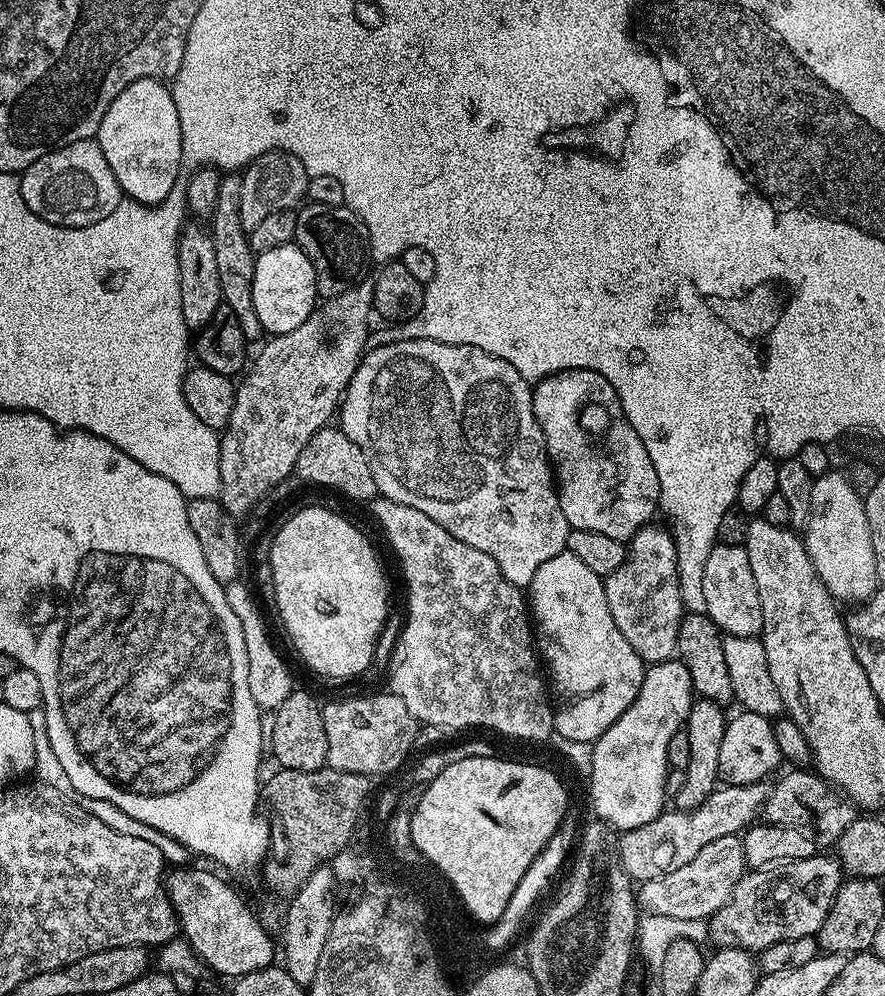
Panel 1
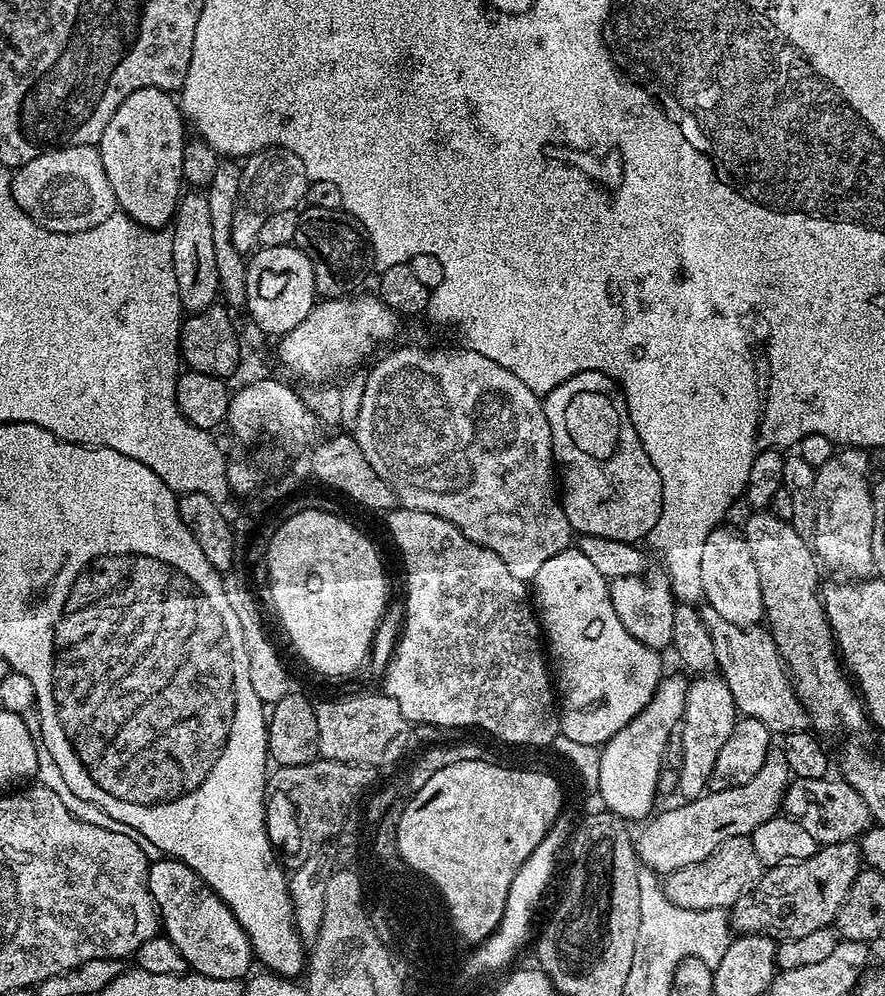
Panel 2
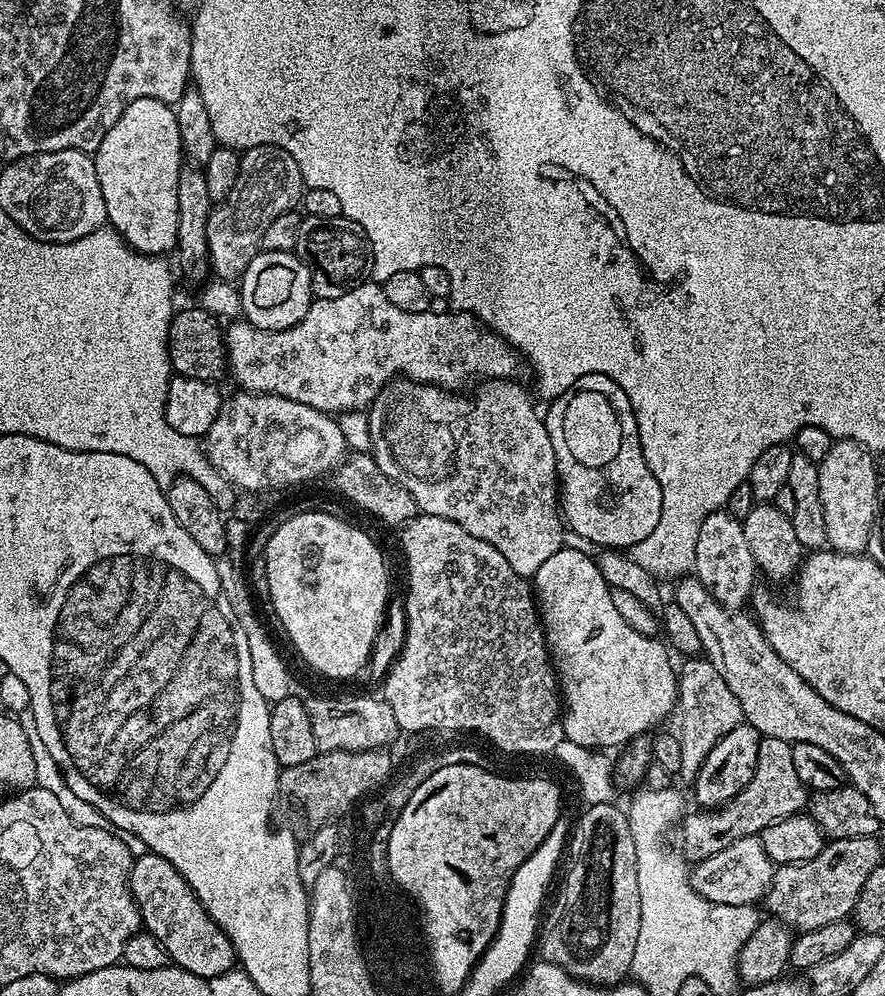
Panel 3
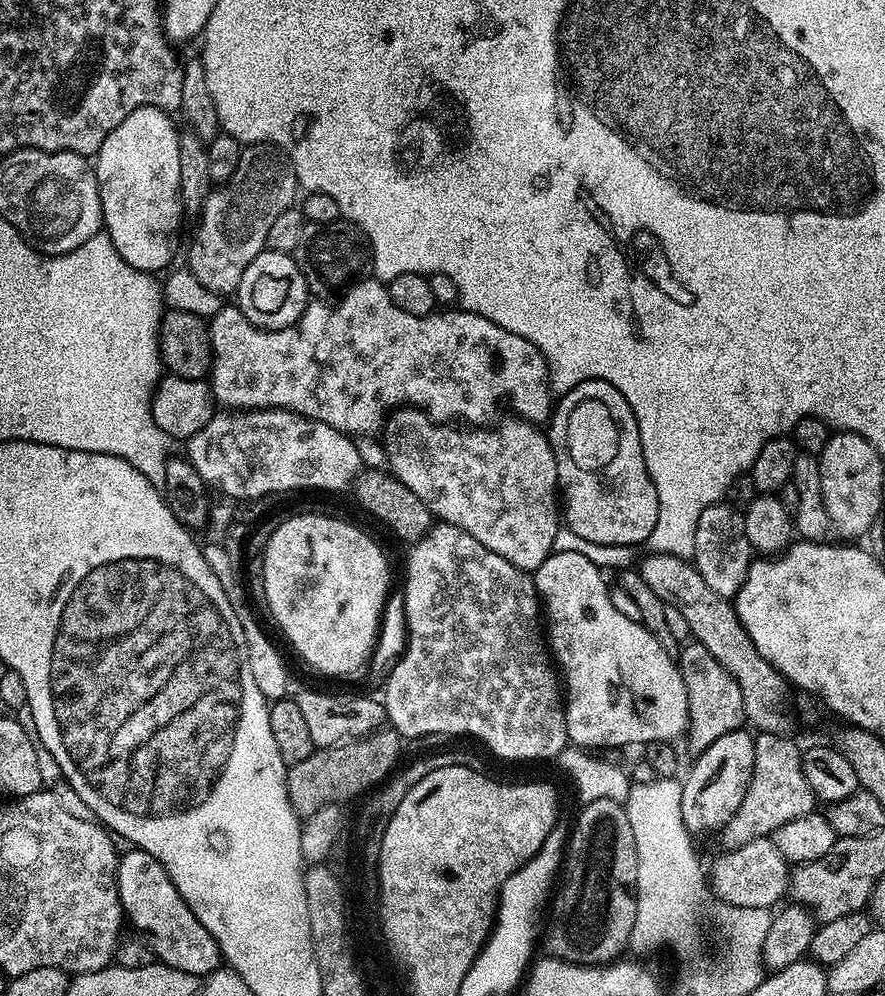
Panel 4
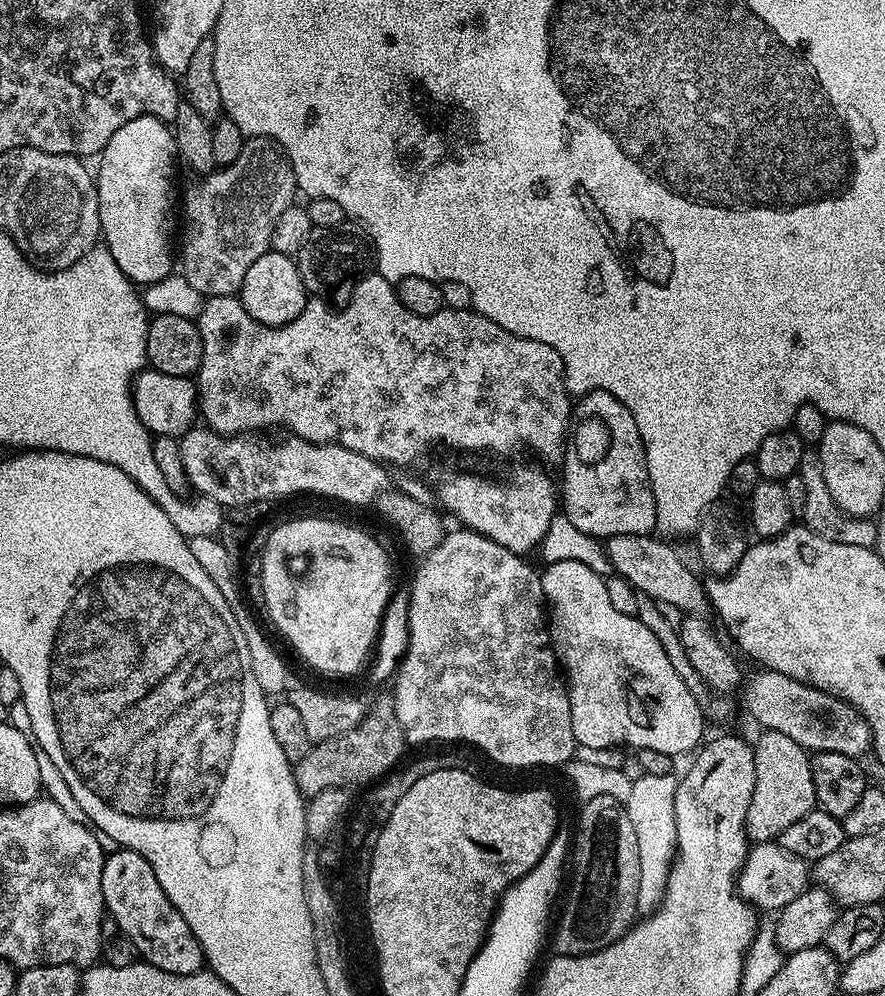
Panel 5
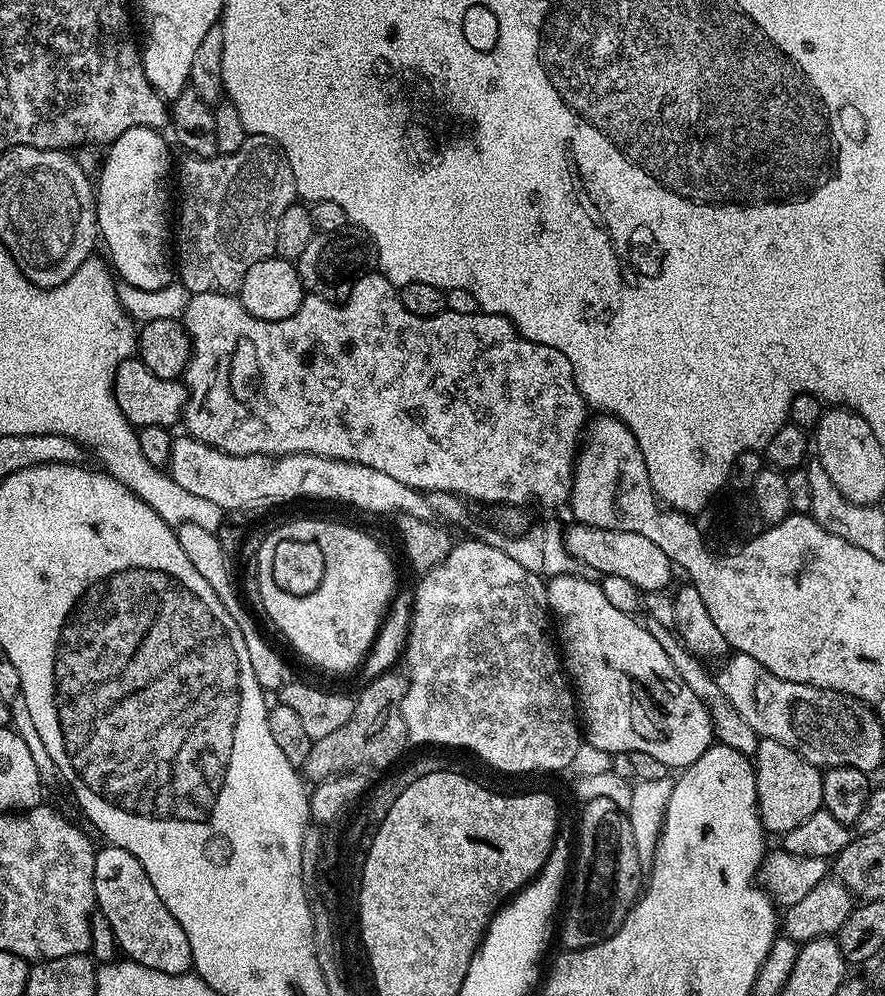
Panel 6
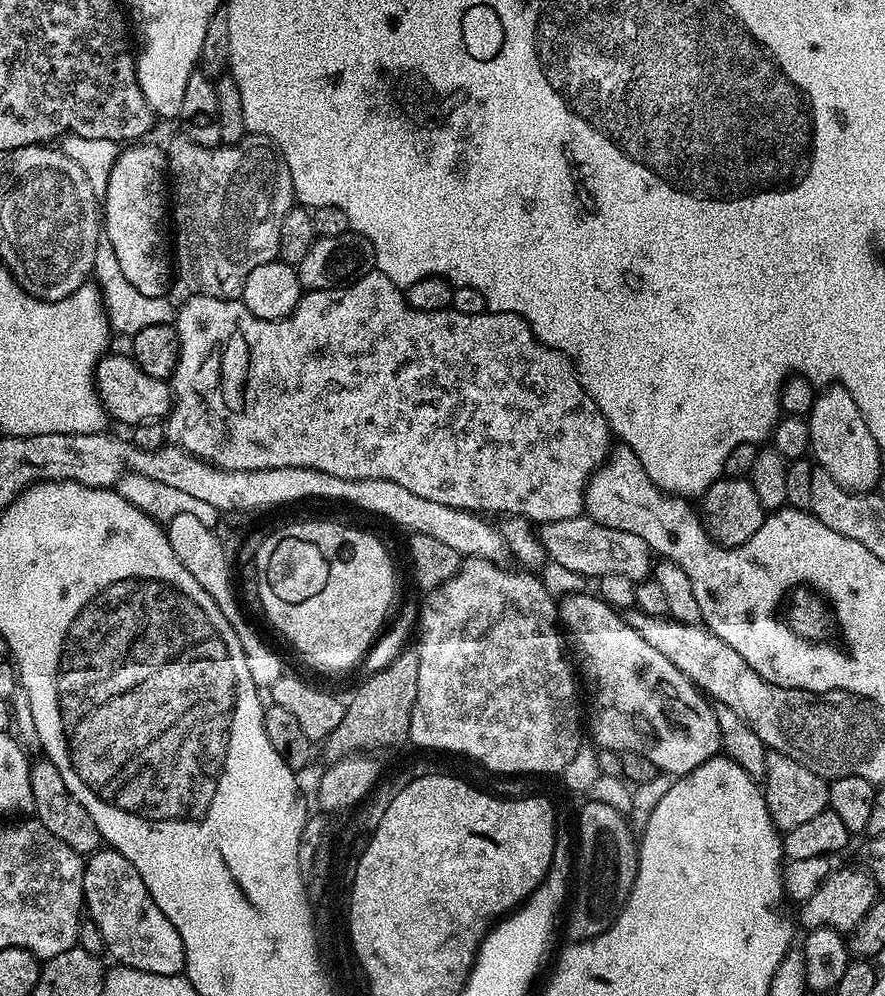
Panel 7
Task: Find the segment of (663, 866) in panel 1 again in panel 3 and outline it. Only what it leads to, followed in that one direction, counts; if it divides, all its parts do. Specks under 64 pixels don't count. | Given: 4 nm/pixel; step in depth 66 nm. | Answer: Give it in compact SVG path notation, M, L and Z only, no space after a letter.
M763 737L760 741L760 757L754 770L754 778L746 782L746 786L732 800L721 804L719 808L711 810L695 810L683 817L682 829L684 828L684 848L682 852L689 861L699 862L710 858L712 854L717 854L720 850L729 846L732 842L747 836L759 836L761 830L778 822L782 818L790 818L805 811L810 795L809 789L798 778L798 773L794 771L794 754L792 745L787 744L782 738Z

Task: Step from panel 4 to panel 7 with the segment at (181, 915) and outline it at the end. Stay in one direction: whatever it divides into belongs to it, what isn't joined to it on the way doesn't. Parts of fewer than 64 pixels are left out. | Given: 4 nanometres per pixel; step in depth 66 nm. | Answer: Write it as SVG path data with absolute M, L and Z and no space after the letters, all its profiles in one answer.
M101 847L99 852L91 853L87 857L84 866L84 902L87 915L101 932L107 955L112 955L117 965L163 976L178 976L184 972L184 947L178 930L174 930L166 914L162 914L154 898L150 898L150 890L146 890L142 874L138 874L132 863L113 848Z

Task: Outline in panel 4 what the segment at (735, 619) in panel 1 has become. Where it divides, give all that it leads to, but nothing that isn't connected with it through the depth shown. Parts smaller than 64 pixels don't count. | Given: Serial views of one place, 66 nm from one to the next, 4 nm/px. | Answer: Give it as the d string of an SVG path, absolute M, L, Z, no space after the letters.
M728 502L706 506L694 530L694 550L690 557L698 574L702 574L706 586L710 586L710 590L714 590L714 594L719 596L735 597L753 559L754 549L750 538L746 538L746 526L741 509Z

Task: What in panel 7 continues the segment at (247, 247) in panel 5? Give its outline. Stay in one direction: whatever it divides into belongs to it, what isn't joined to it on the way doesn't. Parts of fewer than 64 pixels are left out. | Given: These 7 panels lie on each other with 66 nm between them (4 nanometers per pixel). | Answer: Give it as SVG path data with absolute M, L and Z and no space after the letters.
M176 134L166 147L166 155L170 173L170 224L176 227L174 268L179 283L181 280L189 293L198 296L237 299L244 291L246 278L250 278L250 270L279 257L282 218L294 206L288 164L272 141L255 134L245 135L237 144L213 148L196 145L183 134Z

